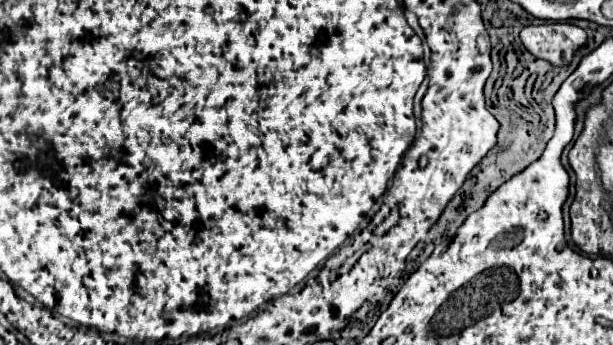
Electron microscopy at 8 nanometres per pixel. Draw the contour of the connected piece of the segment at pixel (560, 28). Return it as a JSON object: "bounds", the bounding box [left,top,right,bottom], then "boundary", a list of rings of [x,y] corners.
{"bounds":[520,23,588,67],"boundary":[[[550,23],[524,27],[520,39],[534,57],[544,59],[554,67],[568,67],[574,53],[586,45],[588,35],[584,29],[570,23]]]}

